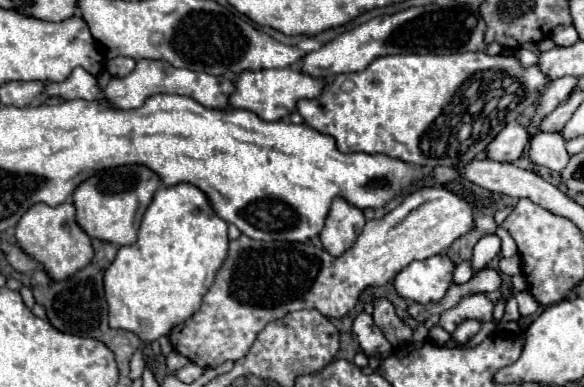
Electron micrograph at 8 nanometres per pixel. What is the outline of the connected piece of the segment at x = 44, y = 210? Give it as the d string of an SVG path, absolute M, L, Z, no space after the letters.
M64 202L60 206L48 204L34 204L18 222L16 226L16 240L18 244L32 254L54 280L64 280L84 268L92 256L92 238L82 230L76 222L76 208L72 202Z

